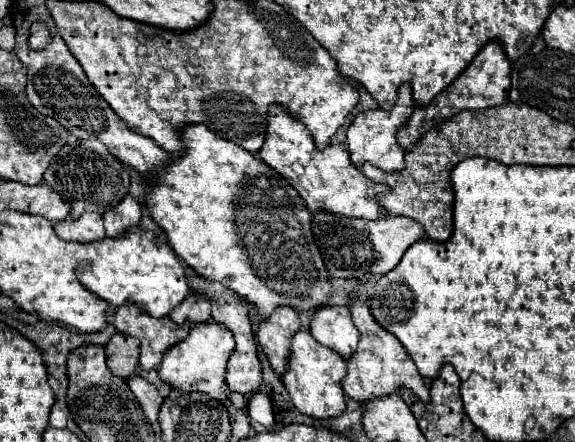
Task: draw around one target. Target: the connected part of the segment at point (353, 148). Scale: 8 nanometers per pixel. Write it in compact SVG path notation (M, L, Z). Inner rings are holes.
M402 89L398 91L398 103L390 109L390 111L366 111L366 113L358 113L352 121L352 125L346 131L346 143L348 143L348 153L350 153L350 161L356 167L362 167L364 163L372 163L376 167L380 167L382 171L394 173L394 171L402 171L404 169L404 149L398 145L396 133L400 131L400 127L404 123L408 123L410 115L414 111L412 101L406 103L402 101Z

